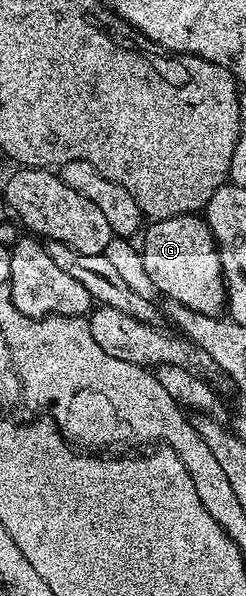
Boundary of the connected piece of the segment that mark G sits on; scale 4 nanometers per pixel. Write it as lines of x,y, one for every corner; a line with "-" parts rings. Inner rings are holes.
200,214
158,219
144,228
144,235
145,244
139,247
143,269
147,269
147,277
151,277
158,296
175,298
201,314
220,316
226,310
227,284
221,271
221,255

